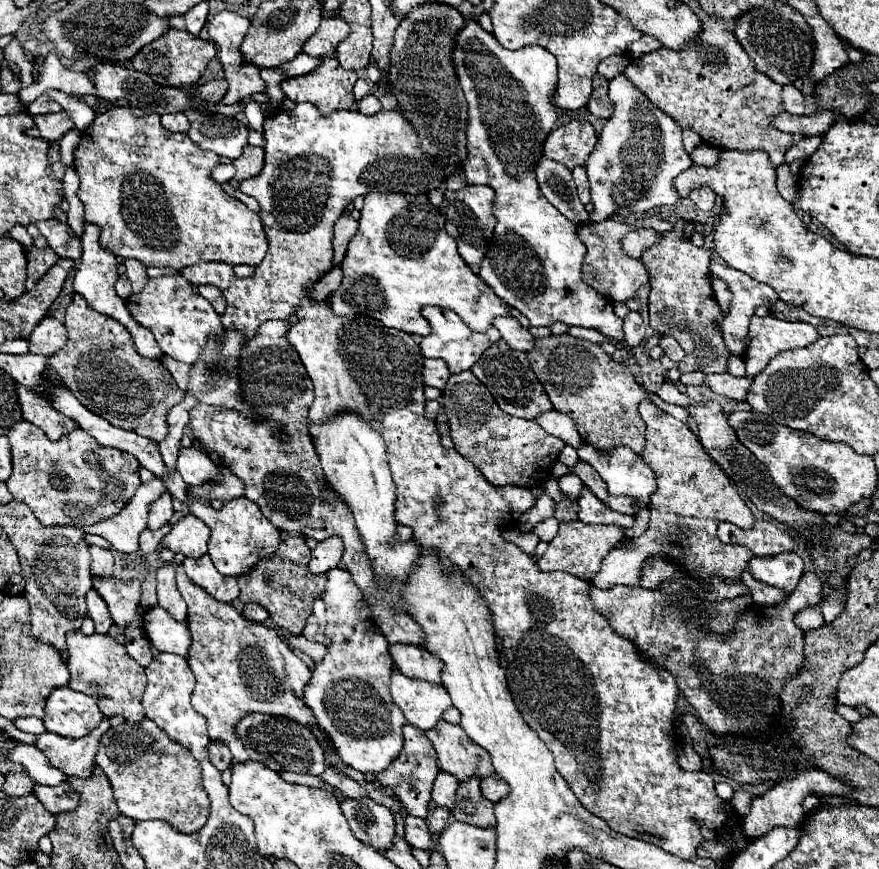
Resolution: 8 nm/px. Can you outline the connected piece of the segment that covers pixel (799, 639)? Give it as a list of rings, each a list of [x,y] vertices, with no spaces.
[[[806,571],[800,577],[798,587],[790,593],[788,601],[772,607],[764,605],[752,605],[744,611],[742,619],[736,623],[734,635],[730,639],[712,637],[702,631],[702,619],[698,615],[690,615],[682,611],[680,603],[674,597],[666,597],[658,589],[642,589],[642,587],[610,587],[606,591],[598,587],[590,587],[588,595],[592,605],[608,619],[610,627],[622,635],[624,639],[632,641],[642,655],[646,655],[648,661],[660,663],[666,667],[676,683],[678,689],[686,695],[690,705],[698,711],[698,717],[702,723],[706,723],[714,733],[718,735],[756,735],[768,729],[770,725],[776,725],[778,715],[782,711],[782,685],[788,679],[794,679],[794,675],[800,673],[800,669],[806,665],[804,659],[804,631],[796,627],[794,617],[806,607],[816,607],[822,603],[822,581],[814,571]]]

